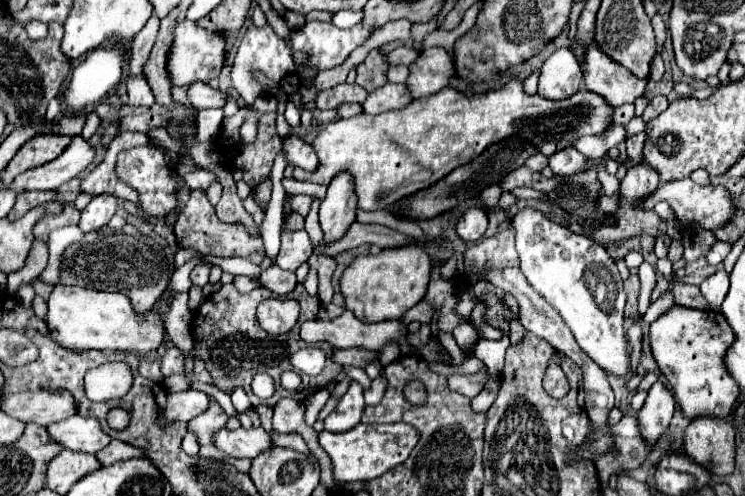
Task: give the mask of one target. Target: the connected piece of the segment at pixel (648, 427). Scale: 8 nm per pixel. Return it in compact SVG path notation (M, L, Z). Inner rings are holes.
M657 380L649 390L647 390L647 400L643 408L639 410L639 430L641 438L651 446L655 444L667 430L671 418L675 412L675 400L669 388Z

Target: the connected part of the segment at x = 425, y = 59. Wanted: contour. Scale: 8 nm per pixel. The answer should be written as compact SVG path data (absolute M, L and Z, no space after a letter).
M441 46L427 48L419 58L409 66L411 74L405 82L413 92L413 98L431 96L449 86L449 80L455 76L453 58Z

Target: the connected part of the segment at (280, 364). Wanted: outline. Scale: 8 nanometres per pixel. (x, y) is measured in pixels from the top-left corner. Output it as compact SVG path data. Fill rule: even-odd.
M225 284L219 292L211 294L195 312L195 350L197 350L195 354L207 362L207 370L213 374L215 386L219 390L229 394L235 386L241 386L249 394L253 406L259 404L273 406L285 396L285 390L279 386L279 374L291 368L291 354L297 352L299 348L305 348L305 342L299 336L301 328L299 324L281 336L267 334L259 326L255 310L259 302L263 302L265 298L275 298L275 294L265 286L259 286L249 294L241 294L233 284ZM245 340L257 340L257 342L245 342ZM257 372L267 372L275 380L277 390L269 400L257 398L251 390L251 380Z

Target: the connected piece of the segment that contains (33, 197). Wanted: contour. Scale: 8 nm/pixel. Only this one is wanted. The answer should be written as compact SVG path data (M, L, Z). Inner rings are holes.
M25 190L17 196L17 204L13 206L13 210L9 212L7 218L15 222L27 210L31 210L31 208L35 208L35 206L47 202L47 200L55 200L55 198L61 198L61 194L57 190Z

